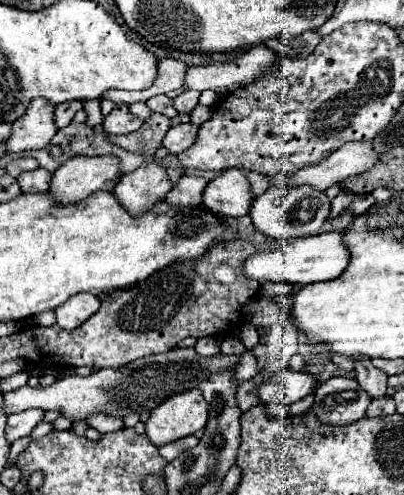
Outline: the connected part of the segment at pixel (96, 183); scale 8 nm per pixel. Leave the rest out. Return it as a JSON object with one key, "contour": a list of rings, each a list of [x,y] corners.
{"contour":[[[74,156],[54,172],[48,192],[60,204],[74,204],[92,192],[114,190],[120,178],[118,156]]]}

